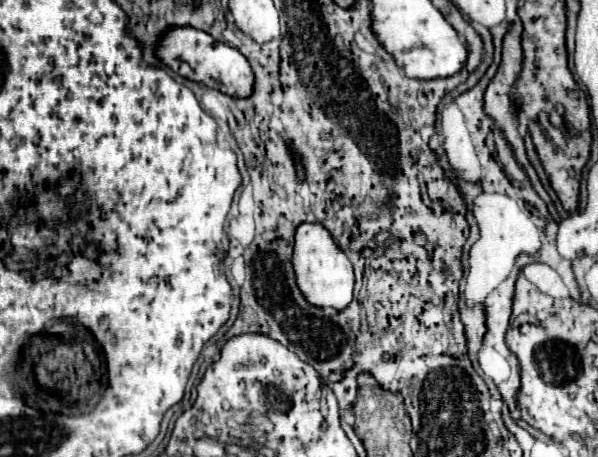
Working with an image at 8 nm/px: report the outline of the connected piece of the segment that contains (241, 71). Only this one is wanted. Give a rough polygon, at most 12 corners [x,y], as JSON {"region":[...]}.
{"region":[[172,30],[156,54],[180,76],[232,98],[254,94],[236,48]]}

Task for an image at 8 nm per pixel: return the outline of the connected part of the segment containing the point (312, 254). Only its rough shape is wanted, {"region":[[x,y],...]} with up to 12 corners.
{"region":[[322,224],[296,230],[294,272],[318,308],[352,302],[354,268]]}

